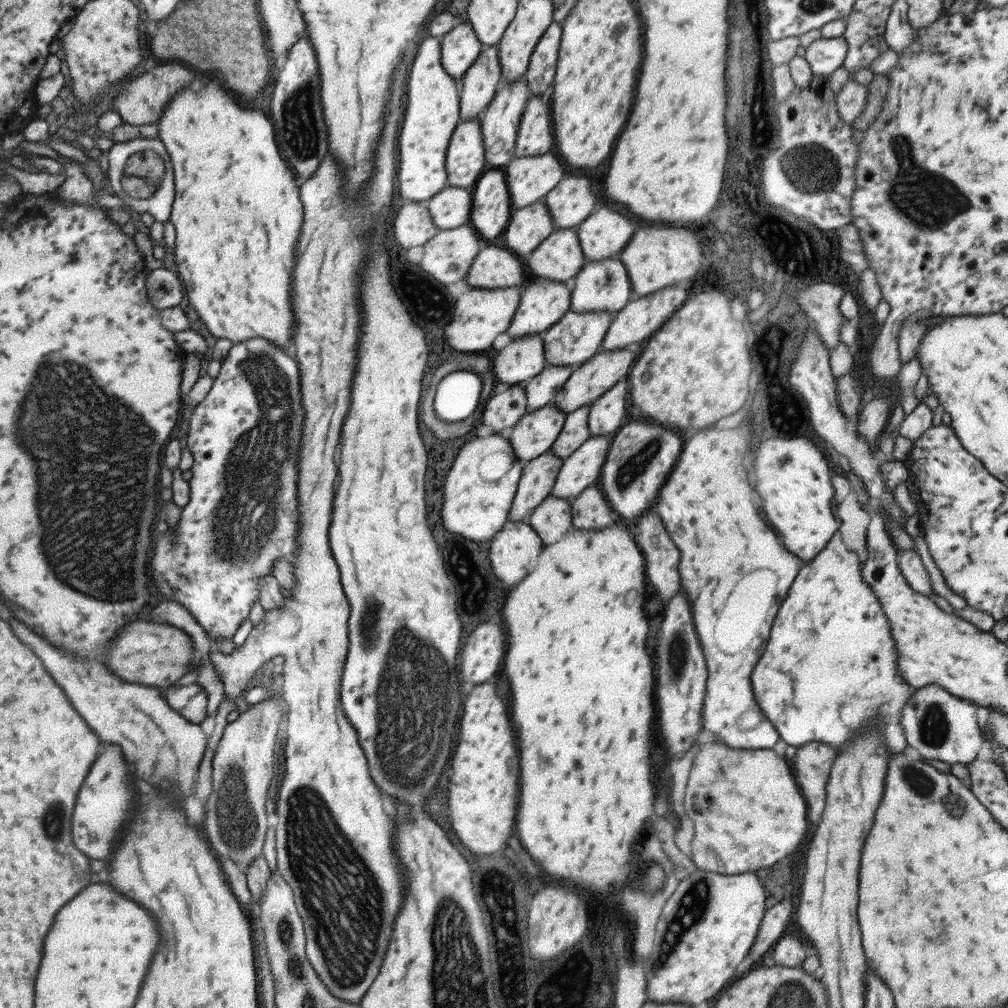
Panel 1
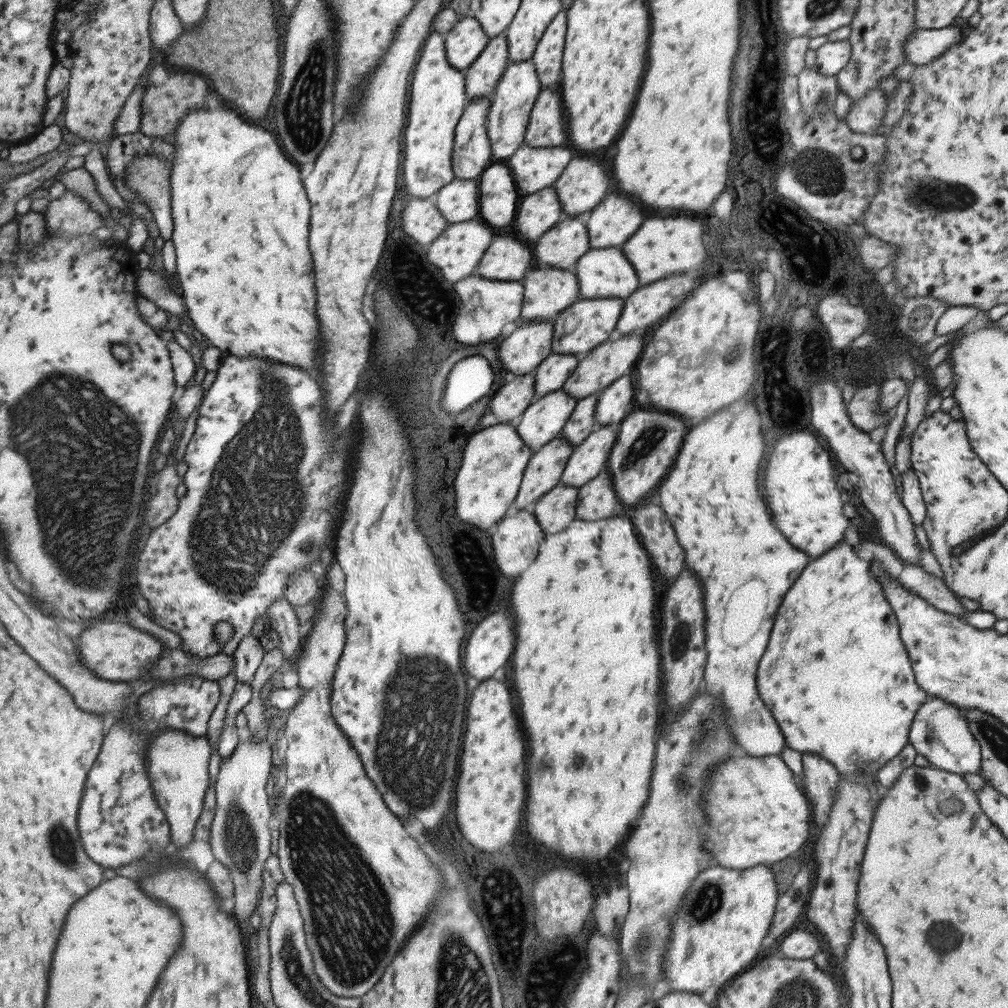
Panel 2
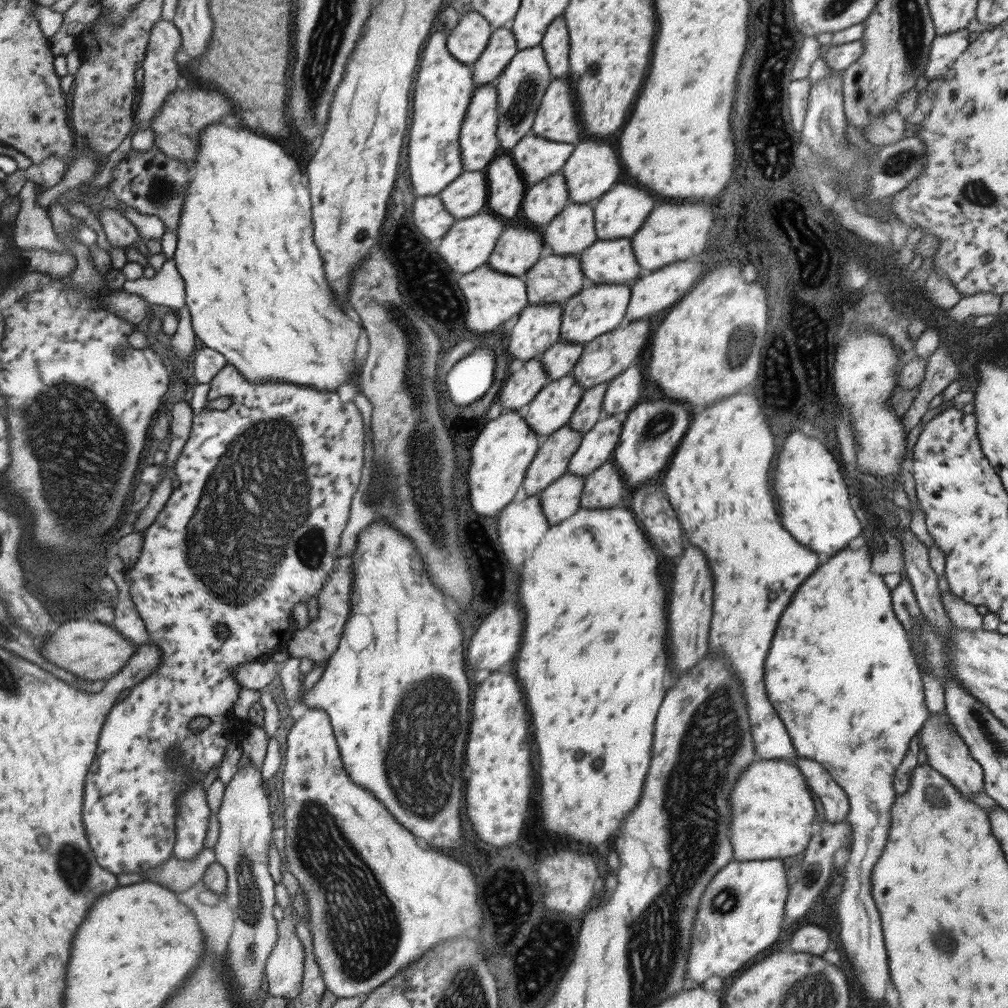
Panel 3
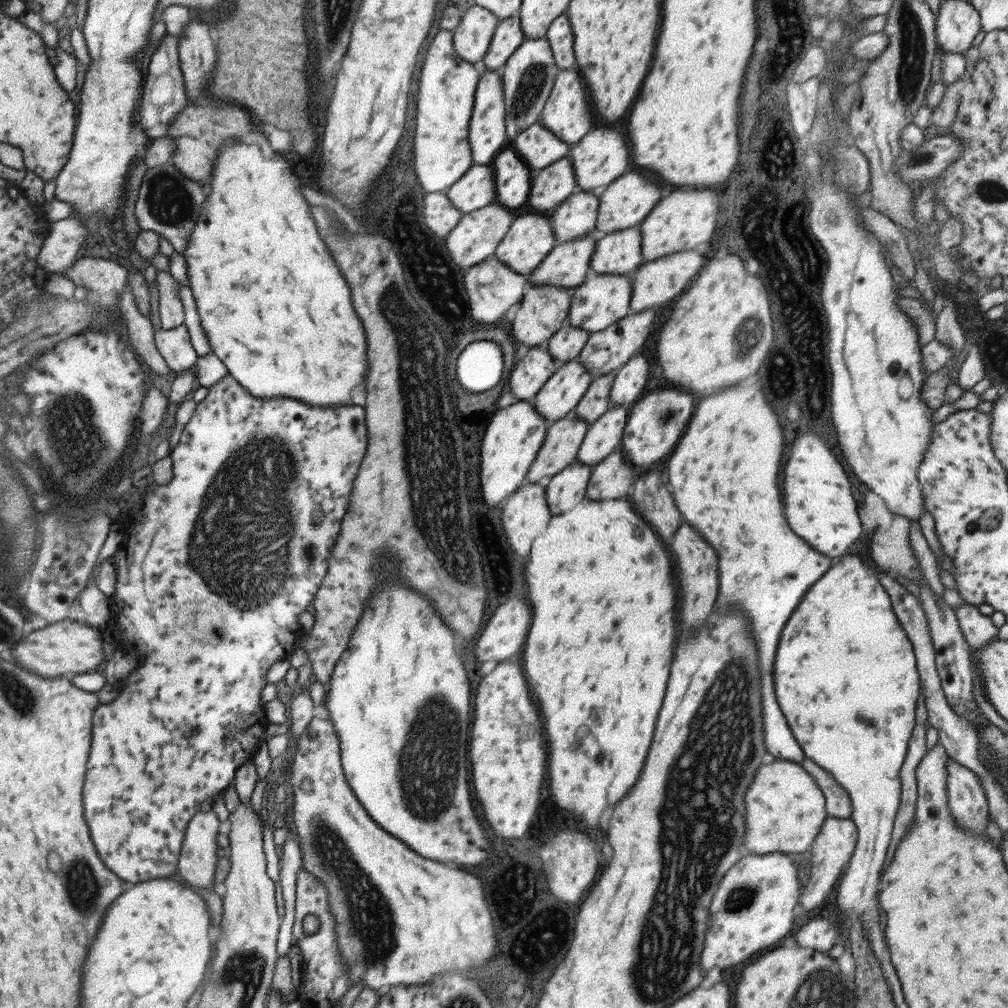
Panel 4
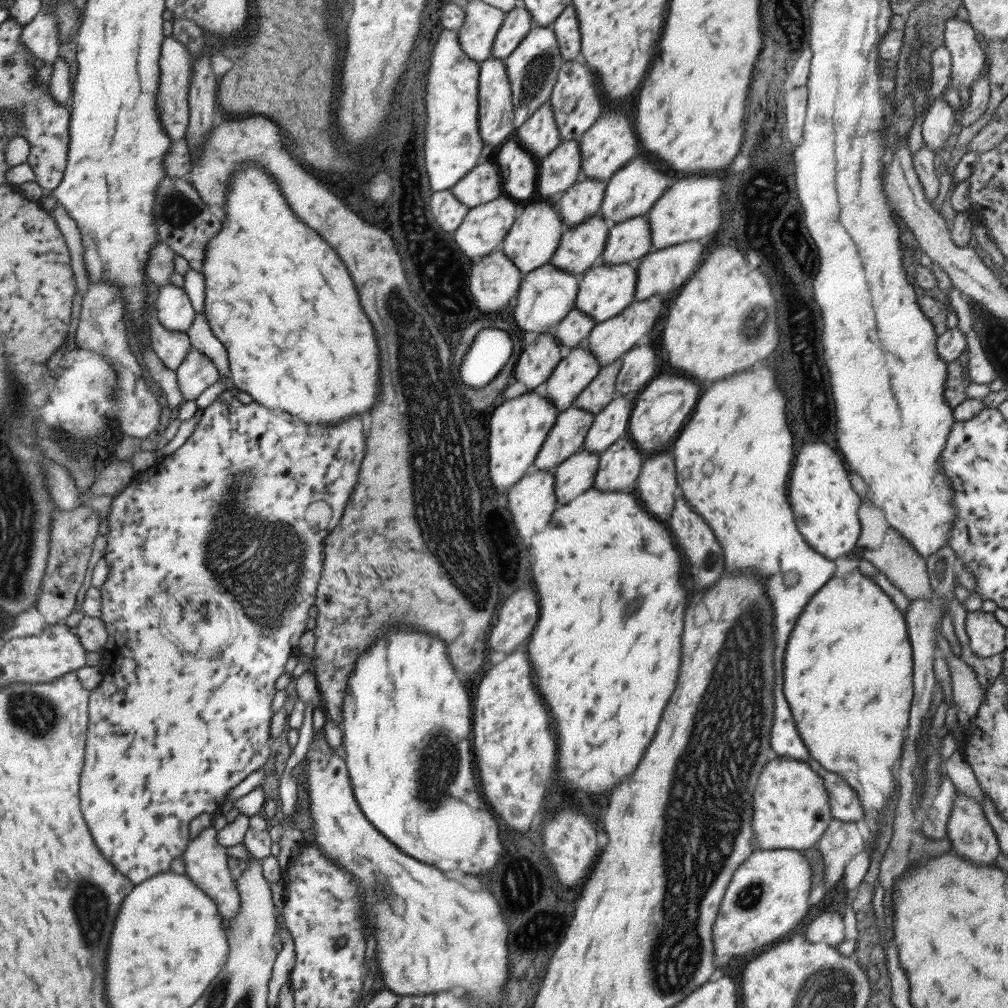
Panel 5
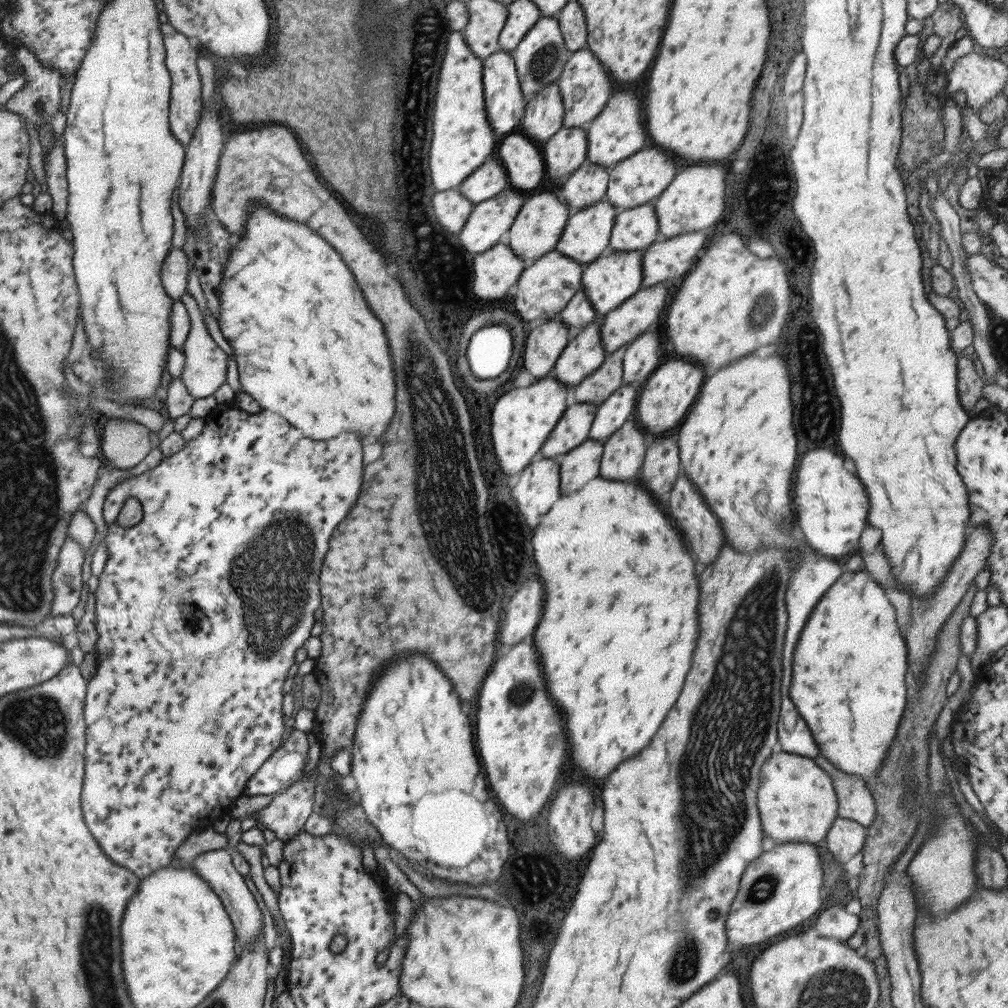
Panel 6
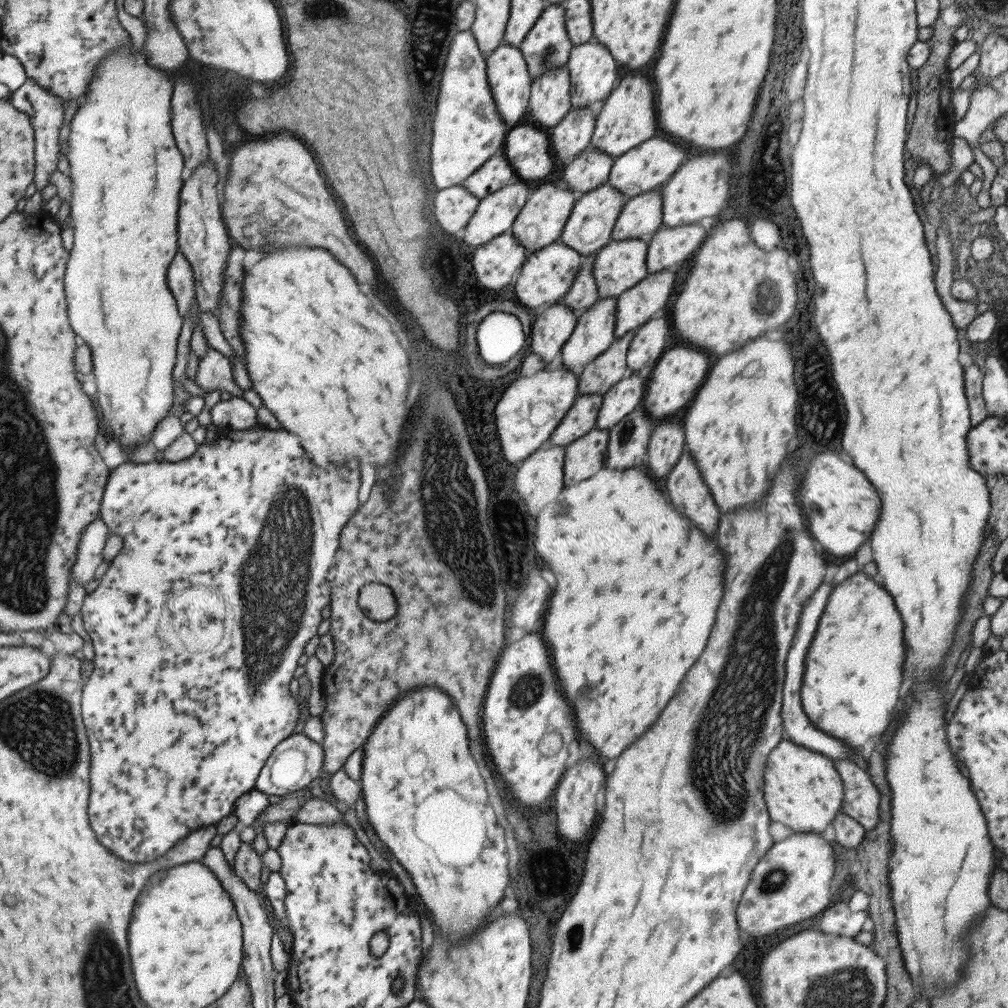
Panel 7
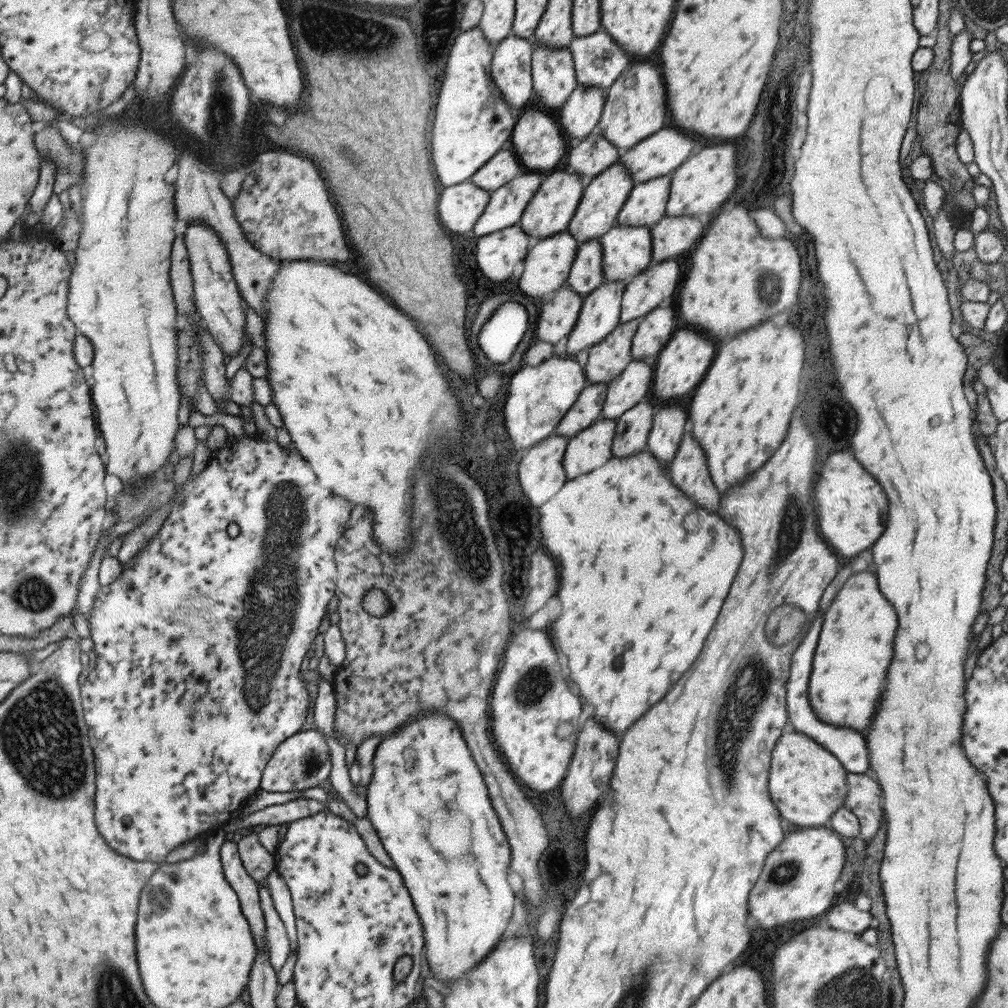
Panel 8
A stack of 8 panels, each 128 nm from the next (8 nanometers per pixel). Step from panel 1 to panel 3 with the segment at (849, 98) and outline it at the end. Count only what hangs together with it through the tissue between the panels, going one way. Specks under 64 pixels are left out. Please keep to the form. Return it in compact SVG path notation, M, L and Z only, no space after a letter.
M893 109L875 117L863 130L865 140L873 145L886 145L905 137L907 122Z

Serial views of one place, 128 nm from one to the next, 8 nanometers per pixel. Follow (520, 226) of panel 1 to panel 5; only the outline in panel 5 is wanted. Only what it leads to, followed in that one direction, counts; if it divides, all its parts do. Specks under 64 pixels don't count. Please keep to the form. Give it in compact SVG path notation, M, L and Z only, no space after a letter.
M561 139L559 146L540 159L537 165L537 196L546 202L555 202L573 186L580 172L578 144L575 139Z

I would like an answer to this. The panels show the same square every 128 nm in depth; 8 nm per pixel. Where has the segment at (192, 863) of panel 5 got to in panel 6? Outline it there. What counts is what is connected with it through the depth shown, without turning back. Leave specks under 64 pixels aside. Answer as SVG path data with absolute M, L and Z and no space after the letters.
M230 851L203 852L198 854L188 867L209 885L209 888L221 901L236 935L237 947L243 948L245 945L250 945L257 937L262 936L261 911L257 907L251 890L245 885L243 877L234 869L230 859Z

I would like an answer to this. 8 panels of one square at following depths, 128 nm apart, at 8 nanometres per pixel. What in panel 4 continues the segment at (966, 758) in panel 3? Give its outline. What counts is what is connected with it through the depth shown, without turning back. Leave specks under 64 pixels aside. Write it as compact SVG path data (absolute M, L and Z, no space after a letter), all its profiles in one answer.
M951 757L944 762L947 806L954 821L960 826L985 835L988 816L987 799L979 778L965 765Z

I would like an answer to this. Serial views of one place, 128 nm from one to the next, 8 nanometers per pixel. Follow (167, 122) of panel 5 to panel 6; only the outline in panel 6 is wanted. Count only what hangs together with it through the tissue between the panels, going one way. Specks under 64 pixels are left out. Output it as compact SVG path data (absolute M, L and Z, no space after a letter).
M161 24L162 45L164 46L164 65L170 78L170 93L168 102L168 127L171 134L182 144L183 148L193 136L198 125L202 99L200 98L201 81L196 69L197 49L192 49L187 37L175 31L169 24Z

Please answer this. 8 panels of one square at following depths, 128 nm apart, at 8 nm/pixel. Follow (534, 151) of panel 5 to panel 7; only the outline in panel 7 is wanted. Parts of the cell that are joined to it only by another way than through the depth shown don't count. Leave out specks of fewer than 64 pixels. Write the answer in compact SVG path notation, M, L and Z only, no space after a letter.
M565 66L548 70L530 82L527 114L535 127L548 131L568 113L569 87Z

